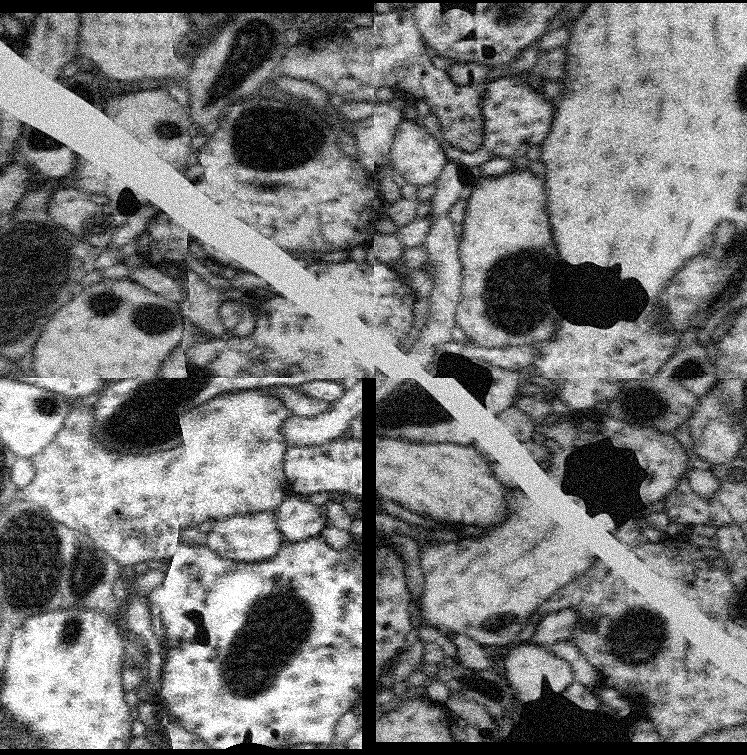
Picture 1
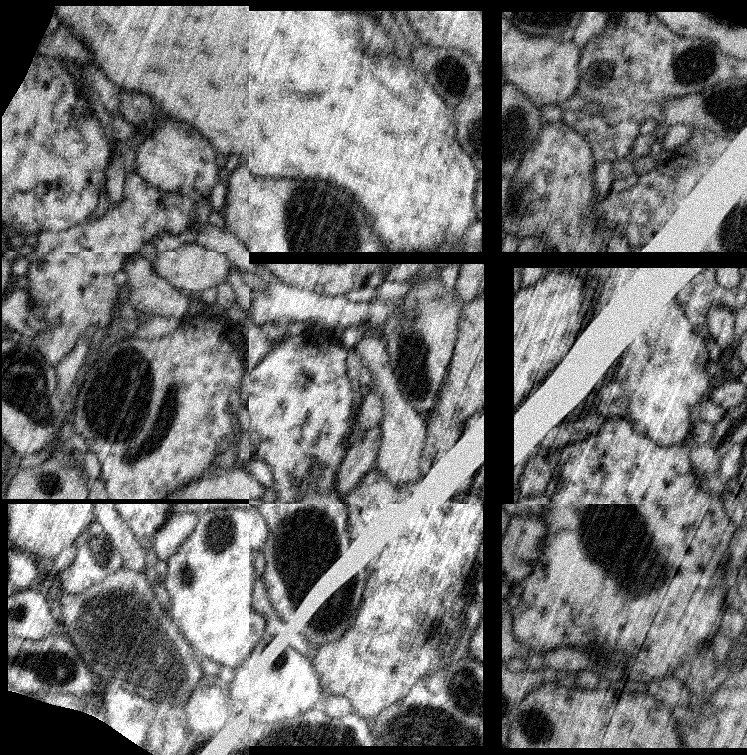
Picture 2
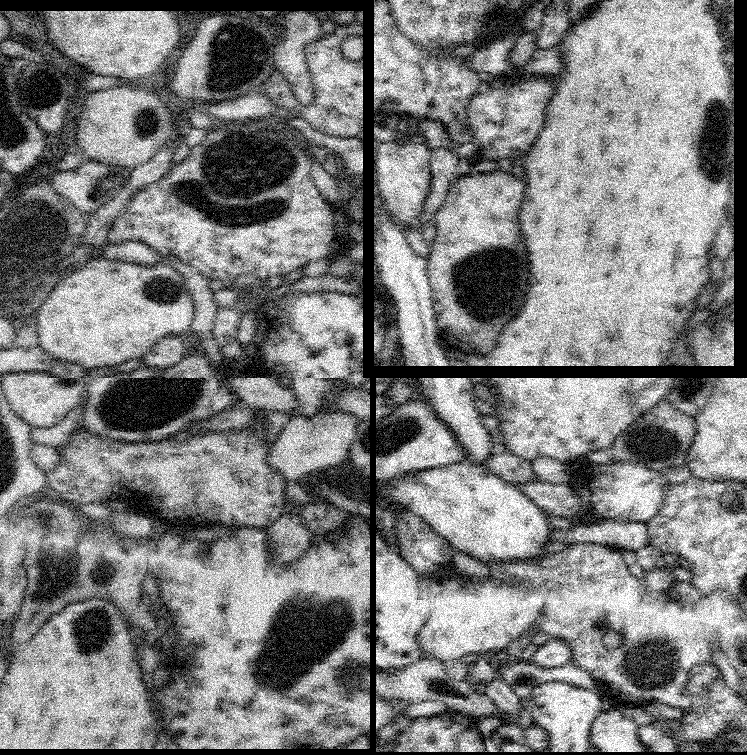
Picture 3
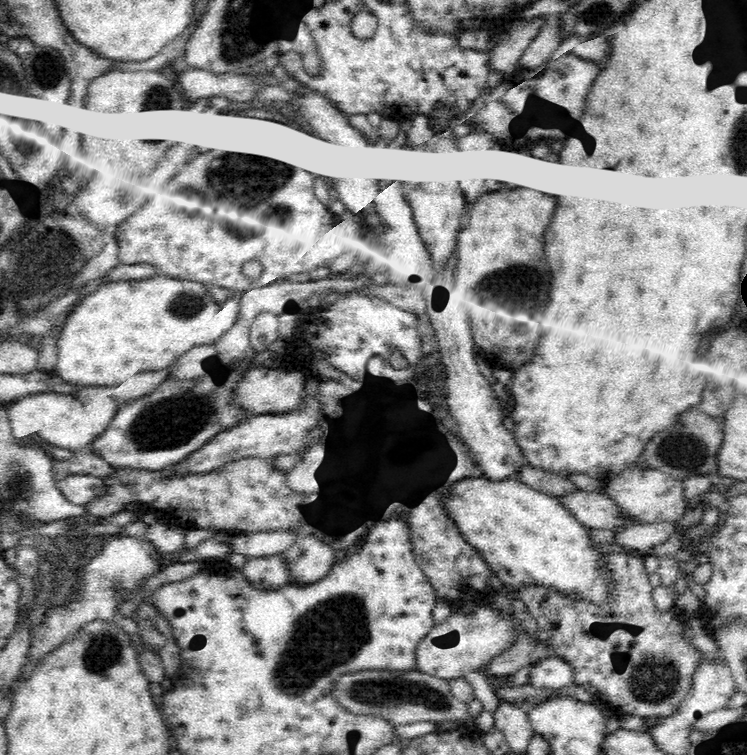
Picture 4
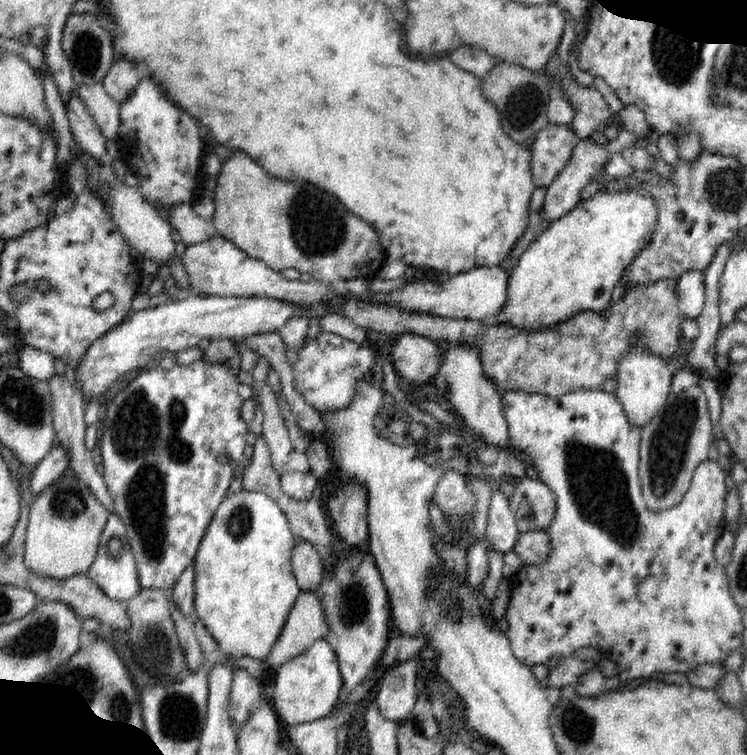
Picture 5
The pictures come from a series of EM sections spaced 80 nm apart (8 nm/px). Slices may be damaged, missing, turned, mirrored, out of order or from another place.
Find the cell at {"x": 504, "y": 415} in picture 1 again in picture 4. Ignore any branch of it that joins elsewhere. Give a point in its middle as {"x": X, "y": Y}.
{"x": 540, "y": 480}

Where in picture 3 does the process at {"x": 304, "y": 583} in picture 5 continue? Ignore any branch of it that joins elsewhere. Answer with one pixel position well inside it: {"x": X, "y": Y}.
{"x": 167, "y": 353}

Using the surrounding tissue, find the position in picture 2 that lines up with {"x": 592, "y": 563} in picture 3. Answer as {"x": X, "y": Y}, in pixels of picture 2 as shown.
{"x": 612, "y": 222}

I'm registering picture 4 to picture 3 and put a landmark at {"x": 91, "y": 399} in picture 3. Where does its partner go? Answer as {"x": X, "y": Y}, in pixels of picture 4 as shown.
{"x": 117, "y": 425}

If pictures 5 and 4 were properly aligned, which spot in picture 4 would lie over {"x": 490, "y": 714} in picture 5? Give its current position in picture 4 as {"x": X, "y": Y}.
{"x": 90, "y": 582}

